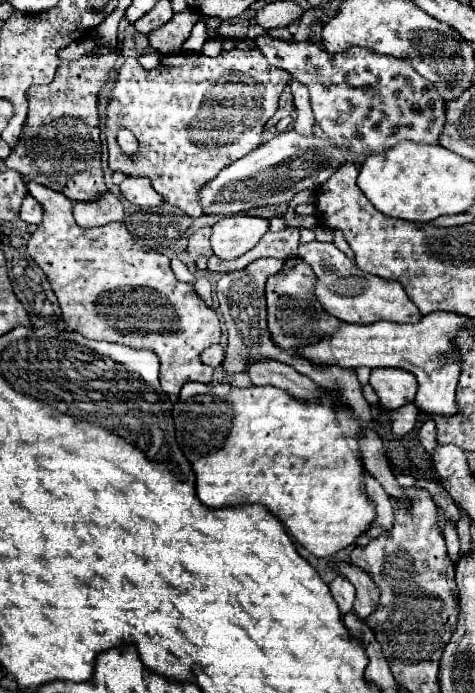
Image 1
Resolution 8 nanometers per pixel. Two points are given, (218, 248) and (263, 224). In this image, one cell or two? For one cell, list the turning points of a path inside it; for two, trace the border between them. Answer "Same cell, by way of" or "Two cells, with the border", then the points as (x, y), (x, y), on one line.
Same cell, by way of (244, 243)

